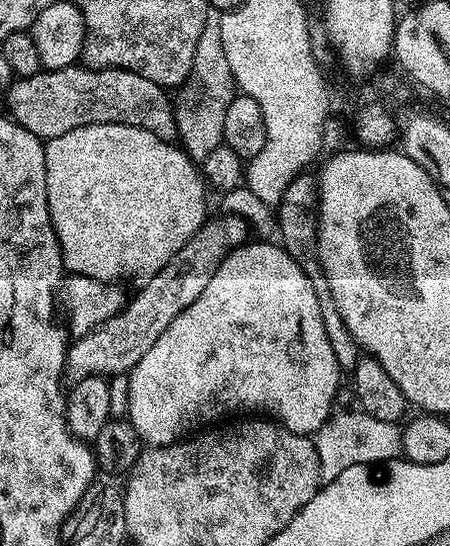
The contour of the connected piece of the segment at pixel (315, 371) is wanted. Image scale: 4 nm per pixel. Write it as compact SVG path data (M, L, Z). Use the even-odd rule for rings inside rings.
M252 243L241 244L223 260L218 266L218 270L214 270L214 278L210 278L206 290L202 290L202 294L198 294L198 298L194 298L194 302L190 302L190 306L186 310L182 310L182 314L178 314L178 318L174 318L174 322L170 322L170 326L166 326L166 331L158 337L158 342L154 342L154 346L150 346L150 350L146 350L146 354L142 354L139 362L132 367L132 371L127 373L129 398L126 419L132 424L145 445L163 446L183 441L189 434L216 422L211 422L211 420L216 420L219 416L228 416L231 412L238 411L239 408L249 408L252 411L249 413L252 414L263 414L275 423L281 424L286 430L297 432L303 436L312 436L317 433L333 415L332 403L335 402L336 391L340 388L342 369L338 366L338 358L334 358L334 349L330 347L330 338L326 338L326 330L322 326L322 314L318 310L318 294L314 294L314 286L310 286L310 278L306 278L306 274L302 274L298 262L294 262L294 258L290 258L290 254L285 252L279 243Z

